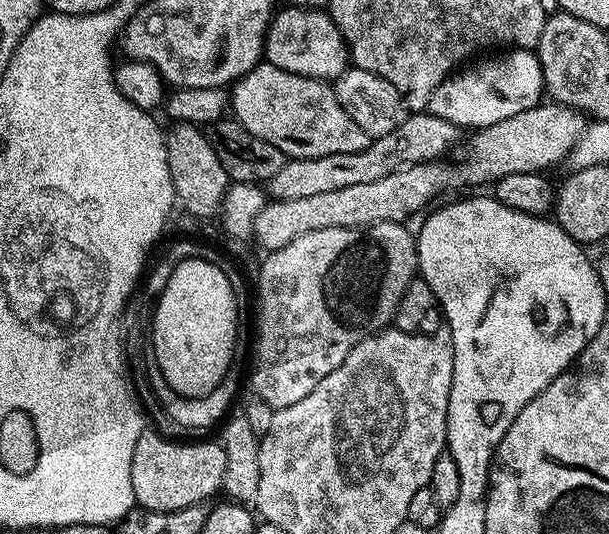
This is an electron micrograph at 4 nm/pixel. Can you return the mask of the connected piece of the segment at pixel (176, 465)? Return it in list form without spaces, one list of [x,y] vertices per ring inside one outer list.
[[[144,430],[136,442],[136,450],[132,454],[132,490],[137,507],[171,512],[184,506],[201,504],[209,501],[209,496],[219,495],[224,478],[224,450],[221,443],[206,440],[203,444],[177,444],[174,438],[167,438],[157,430]]]

